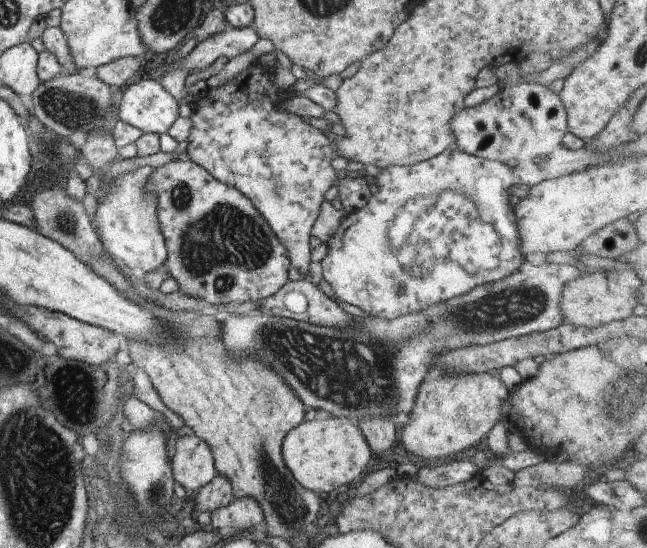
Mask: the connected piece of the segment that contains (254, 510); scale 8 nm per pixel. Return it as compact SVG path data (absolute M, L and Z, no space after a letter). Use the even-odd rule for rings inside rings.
M237 498L232 500L231 504L221 506L211 510L210 528L214 530L223 530L226 532L229 529L239 528L261 528L263 523L263 514L259 504L249 498Z

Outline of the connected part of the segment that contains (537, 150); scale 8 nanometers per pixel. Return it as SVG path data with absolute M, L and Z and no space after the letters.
M537 83L515 84L495 92L481 104L464 107L449 120L449 128L453 147L457 150L505 164L508 160L525 162L545 156L560 145L565 133L569 132L559 96L547 85Z

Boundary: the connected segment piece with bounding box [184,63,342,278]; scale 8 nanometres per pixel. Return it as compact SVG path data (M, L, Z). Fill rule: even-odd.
M256 63L250 64L229 82L198 95L197 106L189 117L191 132L185 140L184 157L201 166L218 182L243 192L251 200L279 244L285 248L289 265L298 269L304 278L309 270L311 226L317 218L323 194L342 173L331 168L331 160L336 156L335 152L331 152L327 134L307 124L301 116L279 108L280 101L286 96L270 81L271 76L270 70Z

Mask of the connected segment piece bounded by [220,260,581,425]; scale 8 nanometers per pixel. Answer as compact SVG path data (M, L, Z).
M525 260L519 270L515 270L515 274L509 274L507 278L491 284L477 286L467 294L455 296L447 302L427 306L427 310L421 312L385 320L367 318L351 311L357 320L353 328L313 326L307 322L269 316L267 310L257 310L251 316L227 316L226 313L221 313L221 338L231 358L235 356L237 360L245 354L251 354L253 358L267 361L267 366L271 366L283 378L283 382L293 388L293 392L297 392L295 396L303 400L306 410L323 410L329 412L332 417L344 417L355 424L361 418L389 418L395 425L399 425L399 418L402 417L403 423L406 422L403 416L407 416L413 408L417 388L431 368L433 356L445 350L455 350L471 344L491 344L505 338L516 338L533 334L535 331L556 328L564 322L559 308L563 286L579 278L580 274L578 269L568 265L543 262L537 266Z

